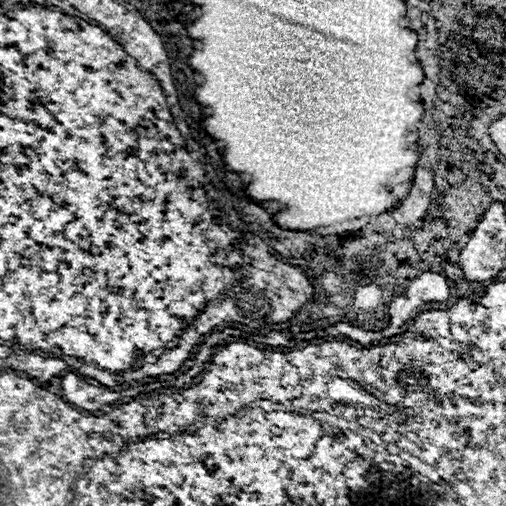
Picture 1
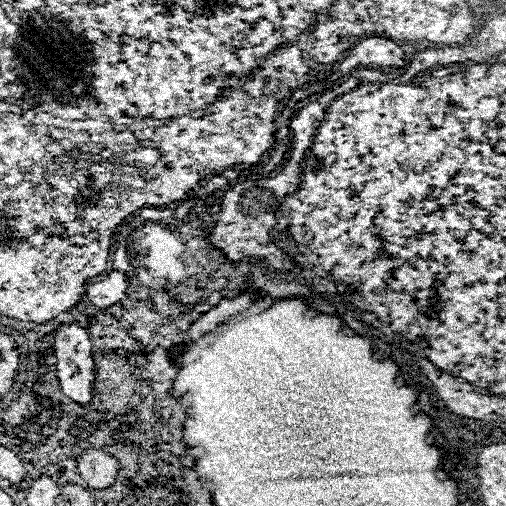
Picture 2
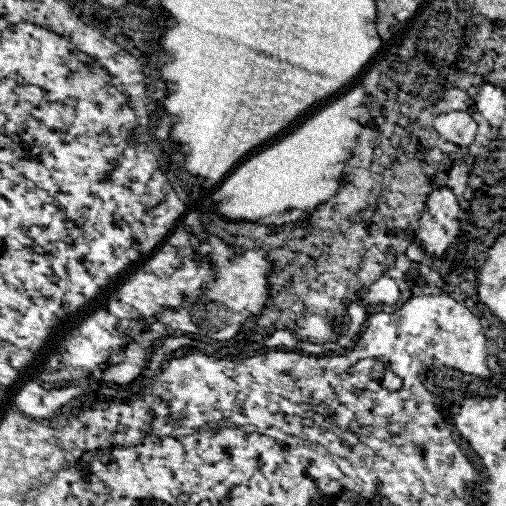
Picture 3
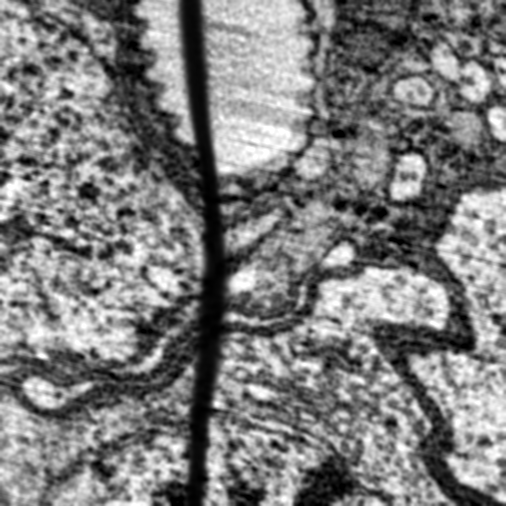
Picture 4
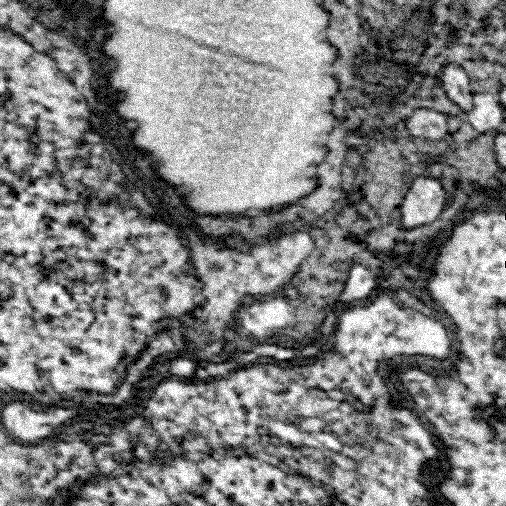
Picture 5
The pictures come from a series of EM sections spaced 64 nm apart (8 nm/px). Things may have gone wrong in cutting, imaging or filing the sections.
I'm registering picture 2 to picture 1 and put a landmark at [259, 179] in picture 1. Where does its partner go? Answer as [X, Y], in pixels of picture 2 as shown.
[306, 317]

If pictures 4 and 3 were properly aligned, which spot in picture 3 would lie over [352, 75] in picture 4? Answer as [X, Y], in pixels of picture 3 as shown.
[397, 97]

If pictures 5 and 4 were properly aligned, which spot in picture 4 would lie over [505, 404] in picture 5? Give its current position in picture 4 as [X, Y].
[501, 363]

